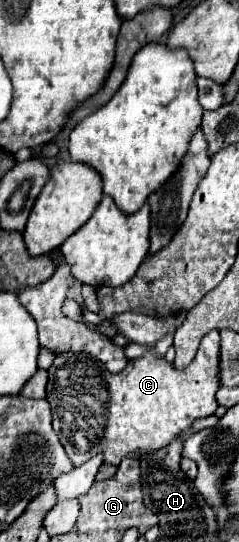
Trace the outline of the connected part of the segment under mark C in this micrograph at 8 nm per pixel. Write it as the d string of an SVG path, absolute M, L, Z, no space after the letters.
M211 330L201 340L195 360L183 370L175 370L163 358L153 356L153 350L149 350L145 356L137 360L131 360L127 368L119 374L107 372L107 368L103 368L101 362L93 360L87 354L59 356L49 368L47 400L53 408L53 430L57 432L73 466L85 464L89 456L95 454L105 454L103 458L105 464L119 466L119 462L125 456L157 452L159 448L169 446L177 436L191 432L195 420L213 416L219 406L215 400L217 388L219 388L219 332Z

